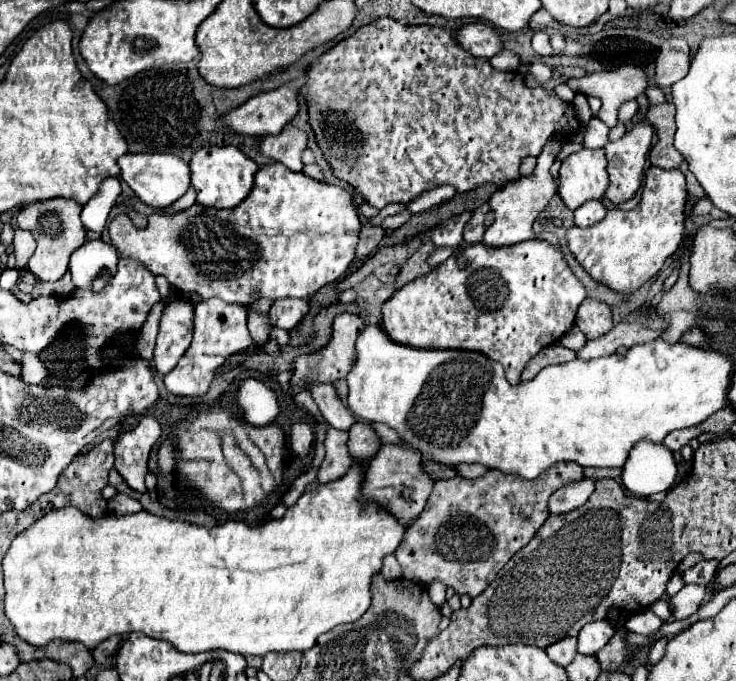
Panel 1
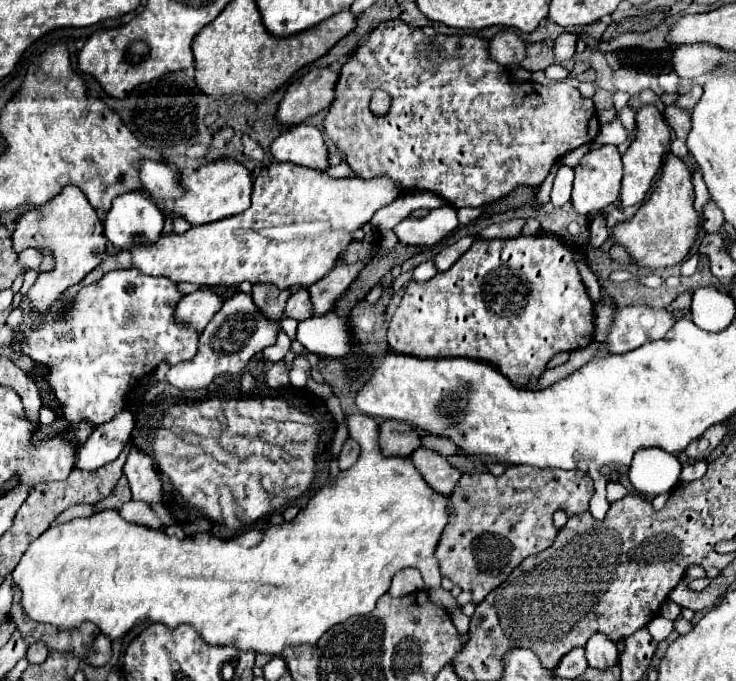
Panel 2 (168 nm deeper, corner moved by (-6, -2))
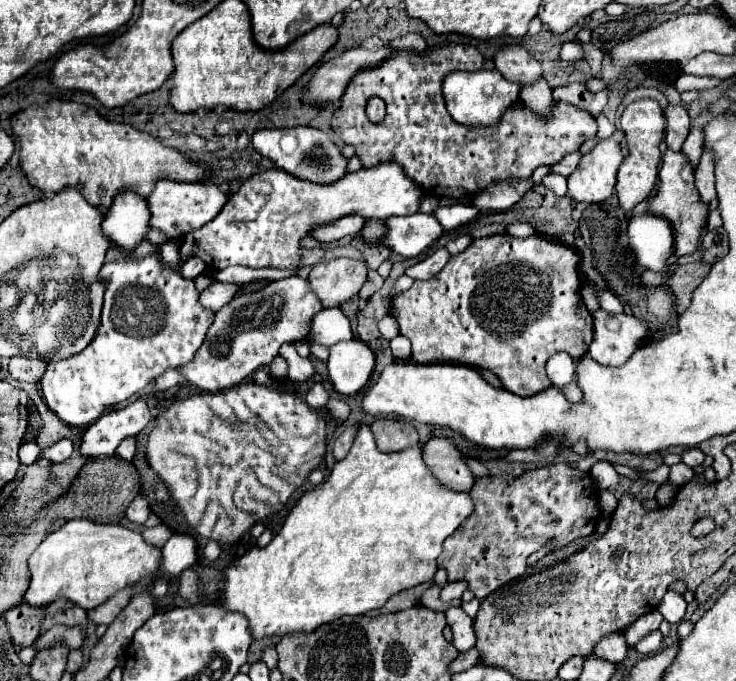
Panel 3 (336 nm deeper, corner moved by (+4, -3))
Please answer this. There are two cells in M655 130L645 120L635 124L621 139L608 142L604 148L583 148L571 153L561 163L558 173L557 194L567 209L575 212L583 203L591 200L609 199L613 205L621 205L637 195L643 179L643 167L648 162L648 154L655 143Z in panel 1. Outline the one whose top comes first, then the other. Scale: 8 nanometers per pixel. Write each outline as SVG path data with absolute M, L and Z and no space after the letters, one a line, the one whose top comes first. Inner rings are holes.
M643 120L637 123L637 125L635 124L628 133L625 132L621 136L621 139L605 144L604 150L608 162L607 171L610 180L605 198L609 199L613 205L621 205L621 203L625 203L625 201L629 201L637 195L637 192L642 186L643 167L648 162L648 154L653 143L655 143L655 139L654 127L649 122Z
M583 148L561 163L557 194L567 209L575 212L583 203L602 200L609 187L604 148Z

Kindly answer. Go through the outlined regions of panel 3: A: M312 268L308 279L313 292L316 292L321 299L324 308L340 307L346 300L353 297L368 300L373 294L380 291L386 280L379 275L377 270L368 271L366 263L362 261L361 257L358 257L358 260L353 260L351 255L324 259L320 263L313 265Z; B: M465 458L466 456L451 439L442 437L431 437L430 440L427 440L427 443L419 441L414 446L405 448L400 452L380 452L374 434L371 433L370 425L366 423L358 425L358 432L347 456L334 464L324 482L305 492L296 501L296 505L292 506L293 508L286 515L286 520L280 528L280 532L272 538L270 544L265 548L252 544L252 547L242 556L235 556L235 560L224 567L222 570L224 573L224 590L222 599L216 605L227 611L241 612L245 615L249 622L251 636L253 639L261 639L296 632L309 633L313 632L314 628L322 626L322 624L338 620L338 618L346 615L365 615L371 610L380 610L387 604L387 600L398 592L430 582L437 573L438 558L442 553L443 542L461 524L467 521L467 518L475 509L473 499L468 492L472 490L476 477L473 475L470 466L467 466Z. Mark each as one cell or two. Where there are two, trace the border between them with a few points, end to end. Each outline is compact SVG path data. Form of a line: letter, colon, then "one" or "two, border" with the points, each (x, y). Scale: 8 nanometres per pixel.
A: two, border (368, 271), (367, 279), (360, 288), (358, 296)
B: two, border (425, 442), (423, 446), (423, 460), (428, 468), (445, 485), (452, 489), (467, 492)

